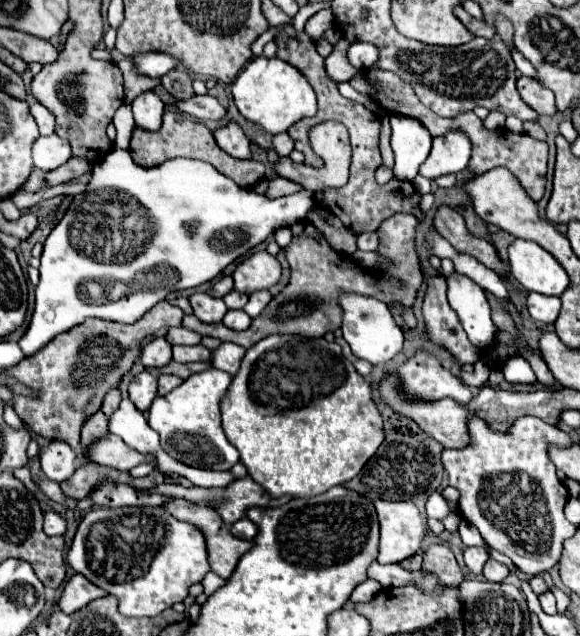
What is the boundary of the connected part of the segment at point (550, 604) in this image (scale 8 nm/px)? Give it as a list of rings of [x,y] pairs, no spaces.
[[[550,591],[538,595],[538,601],[540,601],[542,609],[544,609],[548,615],[556,615],[556,599],[554,599],[554,595],[552,595]]]

